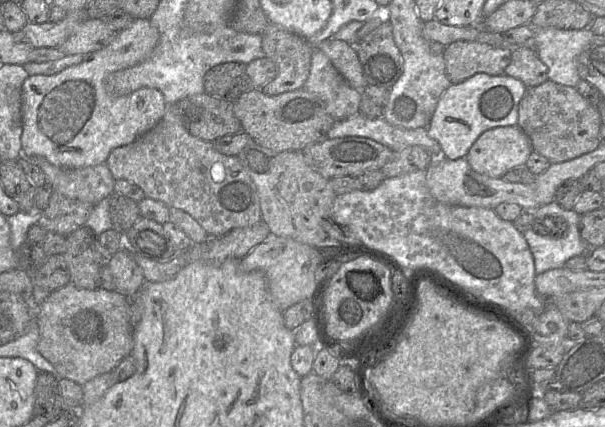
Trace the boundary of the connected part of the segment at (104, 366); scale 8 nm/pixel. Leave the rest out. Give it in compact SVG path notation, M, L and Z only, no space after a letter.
M72 284L51 292L40 303L37 314L39 341L37 349L55 368L59 378L70 379L79 385L98 375L111 372L125 357L132 354L133 328L128 315L125 294L103 288L77 288Z

